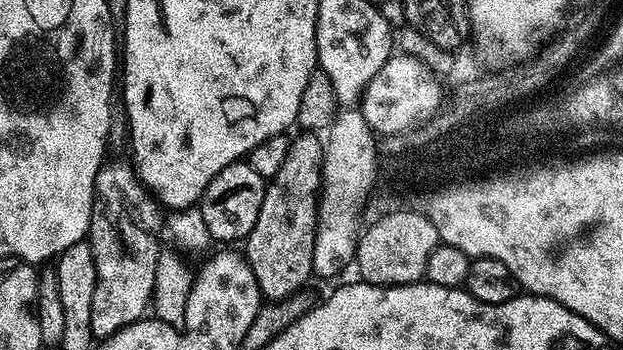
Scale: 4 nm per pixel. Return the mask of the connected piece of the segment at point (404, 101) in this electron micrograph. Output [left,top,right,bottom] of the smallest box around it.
[360,53,443,137]

